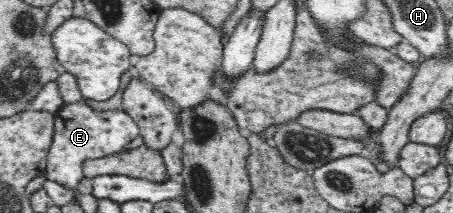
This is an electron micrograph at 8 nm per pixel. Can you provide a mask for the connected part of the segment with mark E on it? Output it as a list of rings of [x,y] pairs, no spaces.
[[[84,98],[72,104],[64,104],[54,119],[53,142],[47,154],[47,165],[43,175],[76,194],[79,182],[85,177],[82,168],[84,158],[102,158],[120,152],[138,135],[138,125],[124,110],[98,112],[86,105]]]

